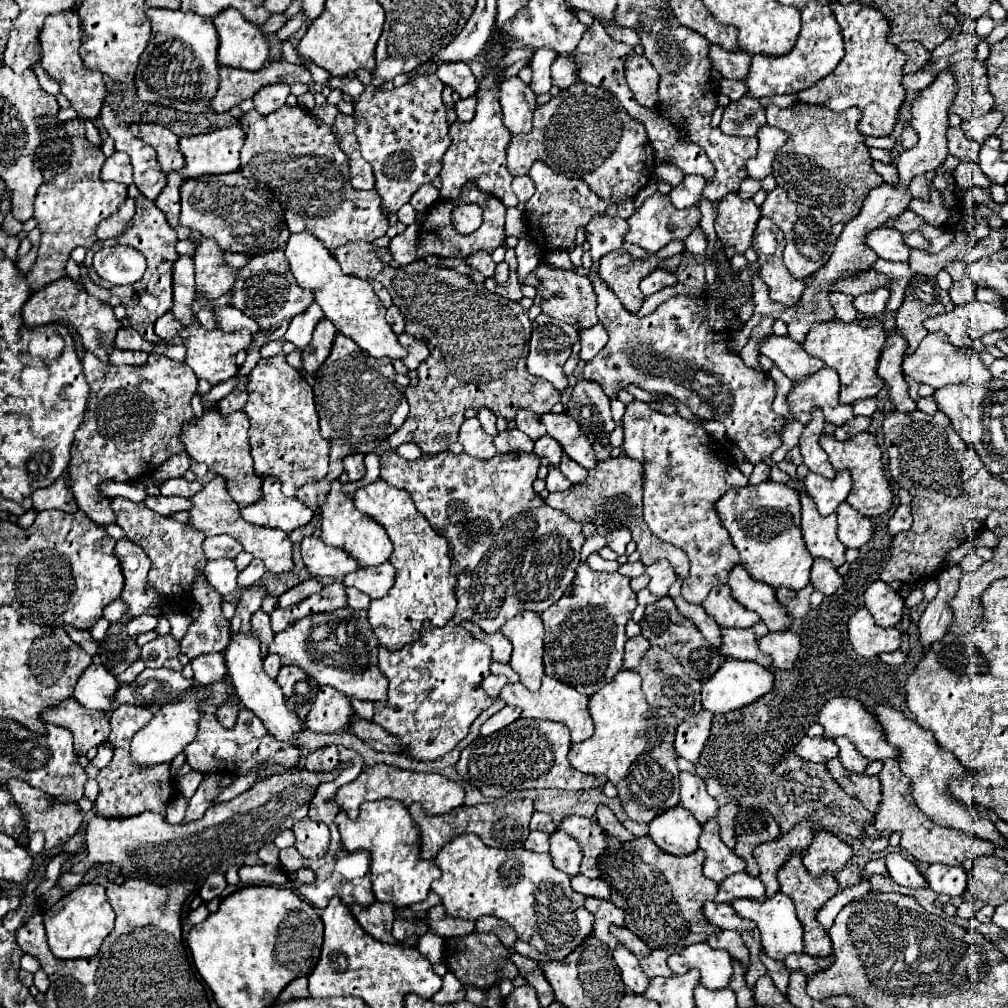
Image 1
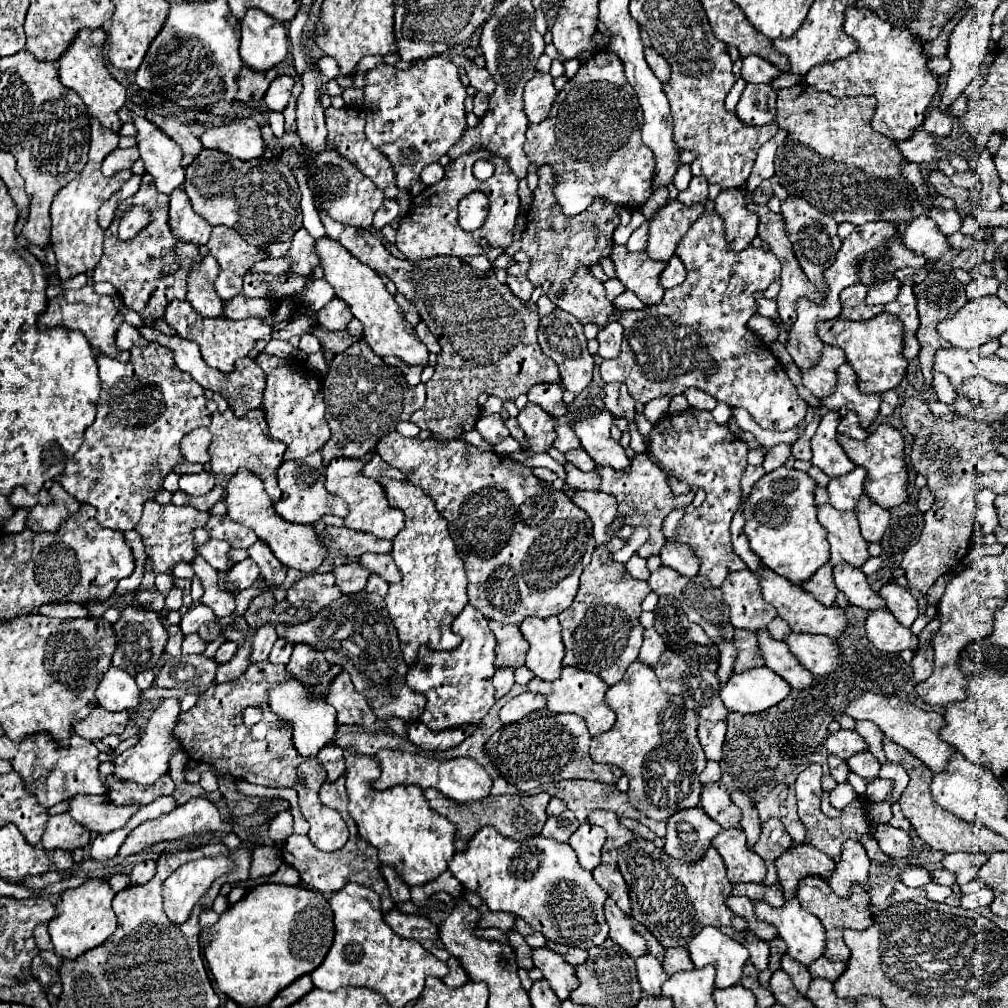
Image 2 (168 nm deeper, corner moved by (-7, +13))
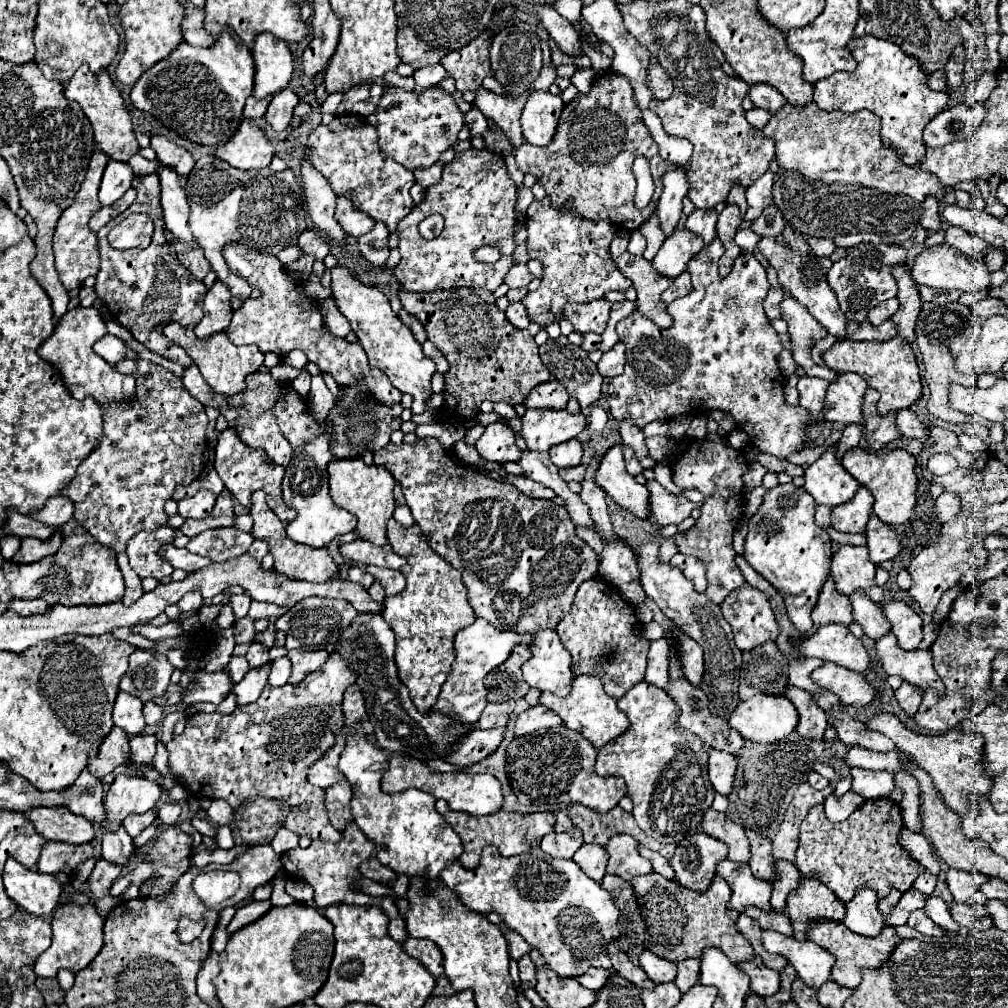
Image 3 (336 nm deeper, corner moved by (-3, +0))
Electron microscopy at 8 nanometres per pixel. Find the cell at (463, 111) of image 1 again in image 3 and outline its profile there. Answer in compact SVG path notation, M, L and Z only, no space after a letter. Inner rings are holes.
M473 107L469 113L465 113L465 125L469 127L473 137L481 137L487 131L487 119L477 107Z

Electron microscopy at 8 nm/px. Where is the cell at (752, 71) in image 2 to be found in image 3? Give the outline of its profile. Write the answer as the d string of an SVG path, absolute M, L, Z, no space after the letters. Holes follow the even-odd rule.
M751 85L749 89L749 97L755 103L755 107L767 109L769 113L777 113L781 111L781 107L787 103L783 99L783 95L779 95L779 91L775 91L769 85Z

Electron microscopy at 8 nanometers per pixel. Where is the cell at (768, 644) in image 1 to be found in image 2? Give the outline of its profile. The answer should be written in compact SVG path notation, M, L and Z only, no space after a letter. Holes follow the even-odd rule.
M789 632L785 644L795 654L795 658L815 676L835 672L839 664L839 648L835 642L821 634L795 634Z

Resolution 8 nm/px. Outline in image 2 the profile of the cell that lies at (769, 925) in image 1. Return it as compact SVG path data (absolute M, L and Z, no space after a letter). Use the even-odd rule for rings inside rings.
M797 896L785 900L785 904L781 908L775 908L775 906L767 904L765 900L755 900L753 904L755 904L755 916L759 920L765 920L765 922L771 922L777 926L779 938L785 940L785 944L787 944L787 956L791 956L793 960L797 960L805 966L809 966L813 960L823 956L823 952L825 952L825 928L817 916L803 910L803 906L799 906Z

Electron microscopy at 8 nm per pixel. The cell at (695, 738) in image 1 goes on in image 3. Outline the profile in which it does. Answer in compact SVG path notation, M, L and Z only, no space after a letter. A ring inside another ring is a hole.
M709 751L709 781L713 789L721 795L729 795L735 781L735 769L737 761L733 755L723 751Z

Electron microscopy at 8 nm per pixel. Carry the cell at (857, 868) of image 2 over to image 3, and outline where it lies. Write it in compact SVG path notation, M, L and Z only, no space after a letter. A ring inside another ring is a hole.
M859 889L855 899L849 901L845 915L845 925L857 935L875 937L885 927L885 917L877 909L877 895L871 889Z

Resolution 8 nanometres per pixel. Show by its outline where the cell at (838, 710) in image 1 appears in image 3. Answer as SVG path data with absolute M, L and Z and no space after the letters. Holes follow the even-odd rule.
M881 713L873 717L867 723L867 729L883 733L897 745L899 751L909 753L915 759L915 763L935 779L935 787L941 791L945 803L959 815L963 815L963 811L971 807L971 803L967 803L967 795L987 795L993 787L993 781L987 779L987 773L981 767L983 735L979 733L965 733L959 729L951 729L945 735L919 735L915 731L909 731L895 715L889 713Z

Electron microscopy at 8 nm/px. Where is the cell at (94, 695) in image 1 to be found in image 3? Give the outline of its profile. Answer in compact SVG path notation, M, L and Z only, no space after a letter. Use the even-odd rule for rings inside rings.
M119 693L117 701L115 701L115 709L113 709L113 721L117 727L125 729L129 737L143 733L145 729L145 719L143 719L143 703L141 699L131 697L129 693Z

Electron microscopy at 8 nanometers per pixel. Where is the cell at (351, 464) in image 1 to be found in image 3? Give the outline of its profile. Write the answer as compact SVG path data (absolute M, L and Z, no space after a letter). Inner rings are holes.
M397 483L395 485L395 513L393 513L393 517L399 521L399 523L403 523L405 527L411 527L411 525L415 525L415 519L411 517L411 509L407 507L407 503L405 503L405 497L403 497L403 493L401 493L401 485Z

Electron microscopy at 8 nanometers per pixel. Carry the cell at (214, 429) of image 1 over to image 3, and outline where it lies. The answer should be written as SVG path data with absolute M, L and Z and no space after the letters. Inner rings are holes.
M225 429L217 435L217 447L215 447L215 471L223 479L225 487L233 493L233 497L245 507L251 509L251 495L257 489L263 489L267 493L269 507L277 507L283 503L283 493L281 493L281 479L285 469L275 465L263 449L251 449L247 447L233 429Z

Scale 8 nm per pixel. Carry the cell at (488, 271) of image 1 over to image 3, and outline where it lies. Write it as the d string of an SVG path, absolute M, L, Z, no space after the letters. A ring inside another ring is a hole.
M519 263L519 265L511 267L509 273L505 275L505 283L509 287L527 287L531 281L533 281L533 275L529 273L525 263Z

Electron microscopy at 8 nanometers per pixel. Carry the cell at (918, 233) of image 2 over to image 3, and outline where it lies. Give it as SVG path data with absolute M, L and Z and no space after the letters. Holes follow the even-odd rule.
M937 245L931 249L923 249L923 253L917 257L913 269L913 279L919 285L935 287L935 289L947 289L947 291L963 291L963 293L977 293L991 287L991 271L983 261L969 261L961 251L949 247L949 245Z

